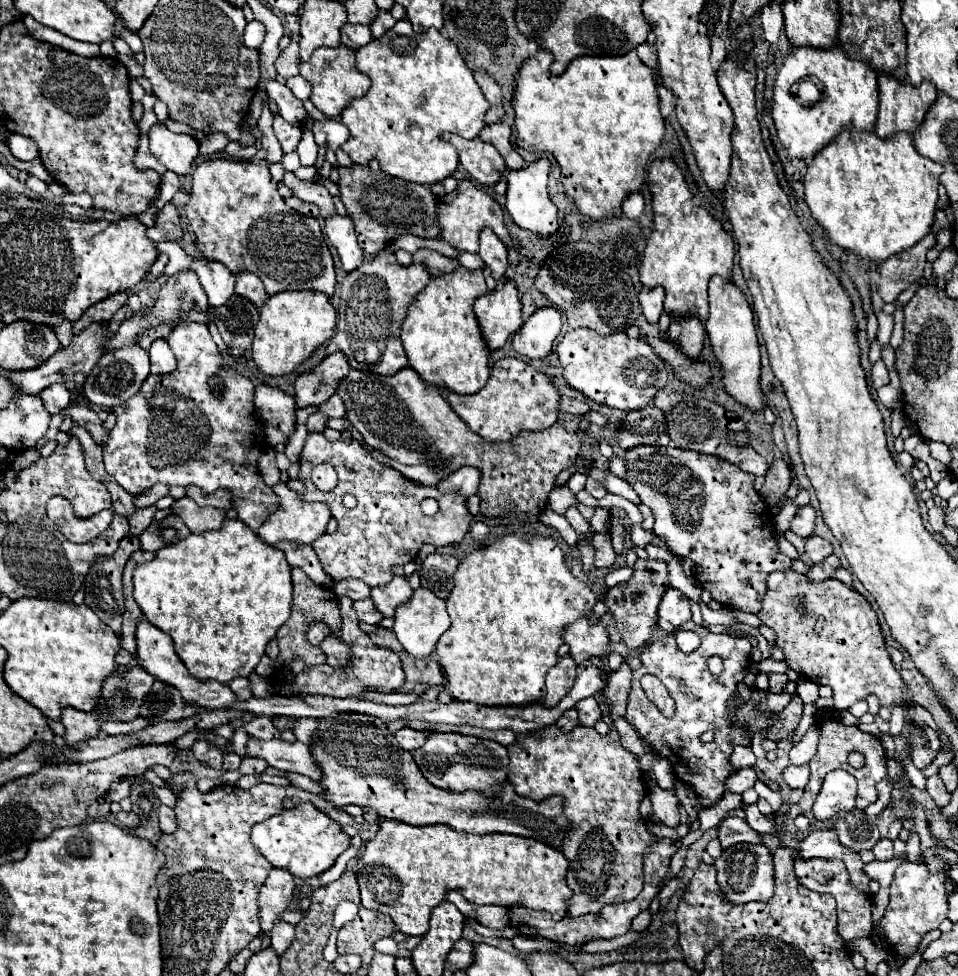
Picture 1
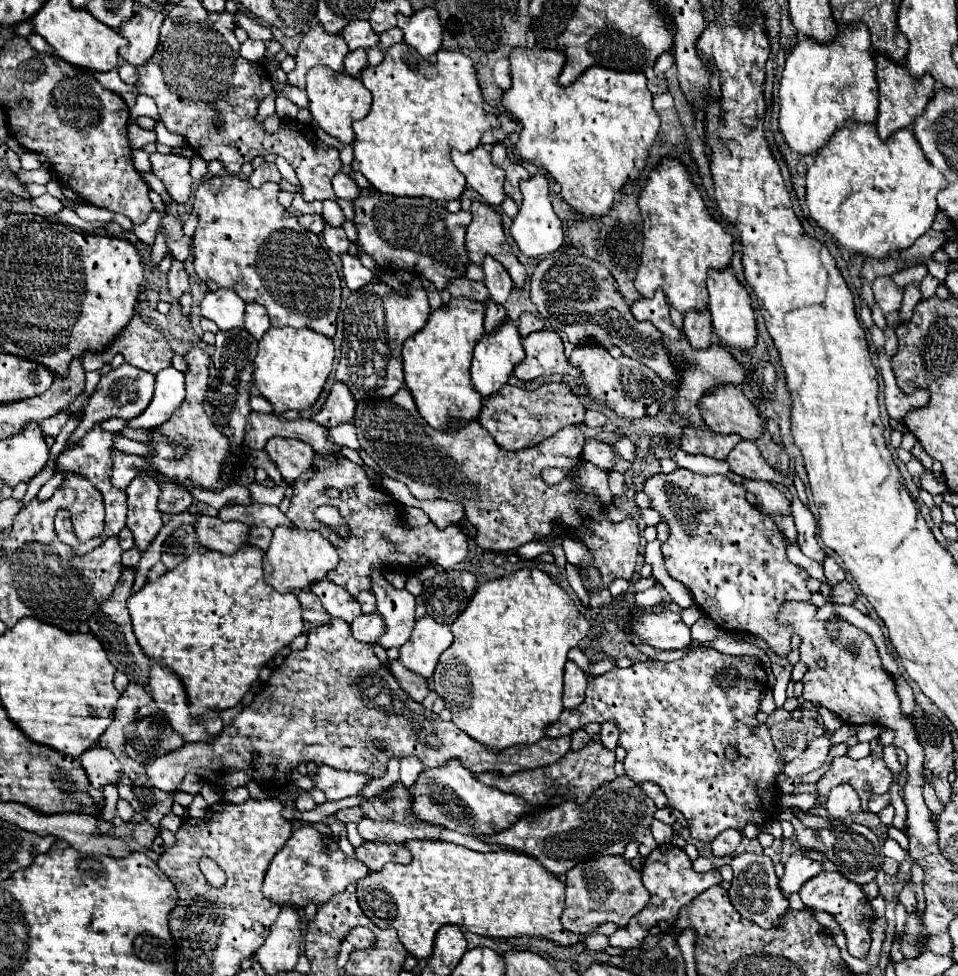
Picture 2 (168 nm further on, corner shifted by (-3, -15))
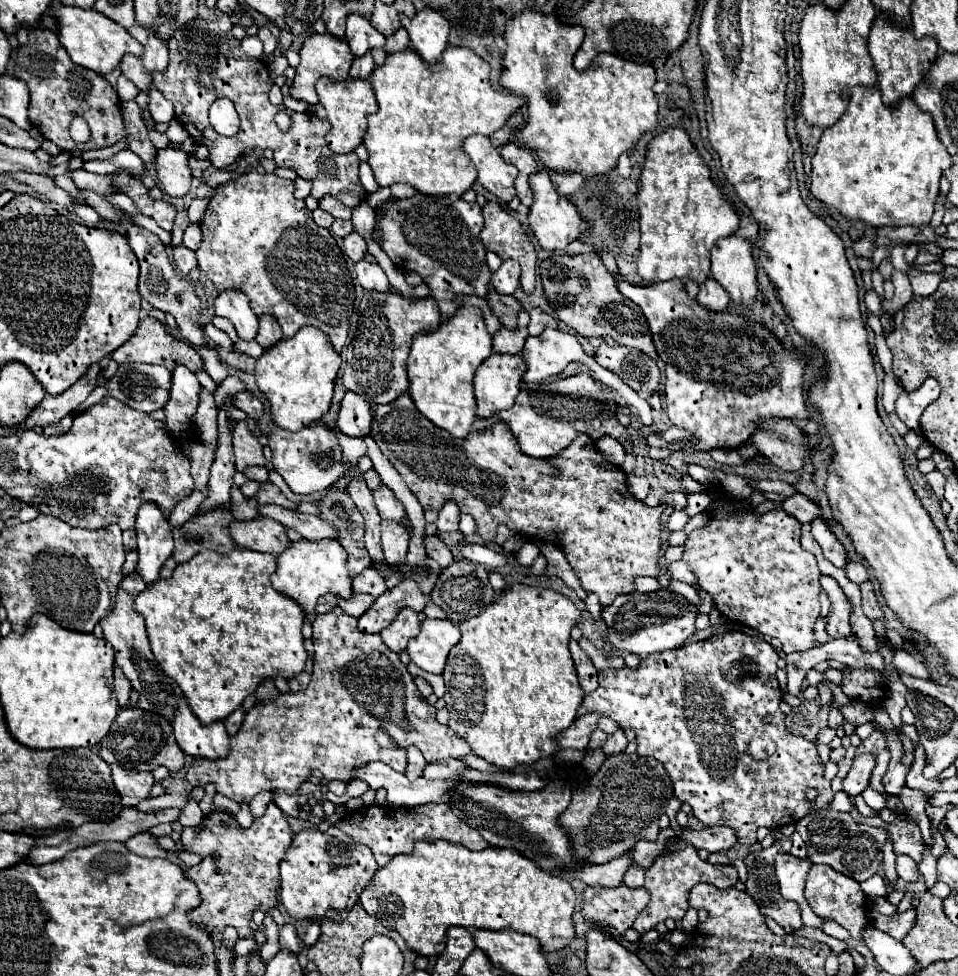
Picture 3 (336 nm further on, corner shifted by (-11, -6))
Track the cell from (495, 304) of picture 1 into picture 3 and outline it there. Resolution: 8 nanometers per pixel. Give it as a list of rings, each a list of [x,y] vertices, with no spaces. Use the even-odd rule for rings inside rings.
[[[493,354],[483,362],[483,366],[479,366],[473,382],[477,418],[491,418],[499,410],[513,406],[525,370],[521,360],[521,356]]]

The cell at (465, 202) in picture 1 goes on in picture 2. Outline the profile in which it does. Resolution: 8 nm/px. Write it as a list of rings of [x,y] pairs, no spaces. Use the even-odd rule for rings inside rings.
[[[477,199],[471,205],[471,215],[473,221],[467,227],[467,235],[465,235],[465,247],[471,263],[481,265],[483,257],[491,255],[499,263],[503,263],[515,285],[523,287],[527,273],[525,267],[511,253],[511,247],[501,227],[501,215],[495,209],[491,209],[487,203],[481,203]]]

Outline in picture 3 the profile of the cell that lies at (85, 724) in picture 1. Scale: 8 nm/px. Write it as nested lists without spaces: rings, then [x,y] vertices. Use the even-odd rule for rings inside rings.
[[[111,766],[113,770],[113,782],[119,790],[125,806],[137,806],[141,800],[151,796],[151,786],[155,784],[153,774],[147,772],[135,772],[135,770],[123,770],[121,766]]]

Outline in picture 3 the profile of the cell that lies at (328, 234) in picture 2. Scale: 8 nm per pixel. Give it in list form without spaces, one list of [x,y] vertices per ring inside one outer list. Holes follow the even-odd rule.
[[[351,232],[349,236],[343,238],[343,250],[353,262],[361,262],[361,260],[365,260],[367,244],[365,244],[363,236],[359,236],[357,232]]]

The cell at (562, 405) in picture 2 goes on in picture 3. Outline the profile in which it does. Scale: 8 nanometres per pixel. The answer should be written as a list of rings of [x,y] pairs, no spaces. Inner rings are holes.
[[[577,374],[565,380],[557,380],[551,384],[541,384],[541,390],[533,392],[533,396],[527,390],[521,390],[515,398],[513,408],[501,410],[497,414],[515,434],[521,450],[527,456],[533,458],[553,458],[559,456],[577,434],[587,434],[593,440],[599,440],[603,436],[611,436],[619,440],[625,448],[625,462],[621,468],[631,474],[635,468],[635,452],[633,452],[633,436],[629,430],[617,420],[617,402],[613,400],[611,392],[603,386],[599,386],[589,374]],[[609,400],[611,400],[611,416],[609,416]]]

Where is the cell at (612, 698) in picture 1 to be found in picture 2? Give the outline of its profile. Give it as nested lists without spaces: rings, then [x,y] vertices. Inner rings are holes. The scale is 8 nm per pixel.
[[[605,721],[603,725],[601,725],[601,743],[607,747],[607,749],[611,749],[611,751],[615,751],[615,747],[619,745],[619,727],[613,723],[613,721]]]

